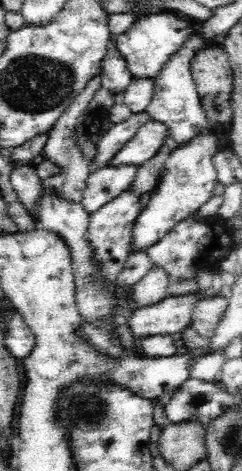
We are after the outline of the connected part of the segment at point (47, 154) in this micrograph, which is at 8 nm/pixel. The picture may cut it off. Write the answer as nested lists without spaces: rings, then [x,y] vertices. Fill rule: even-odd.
[[[101,71],[96,73],[96,76],[87,82],[85,89],[77,95],[76,99],[73,99],[72,105],[69,105],[55,122],[55,125],[47,132],[47,143],[43,147],[41,158],[47,159],[53,164],[61,166],[61,171],[43,179],[42,184],[47,193],[52,195],[58,195],[65,201],[79,202],[82,198],[82,191],[85,189],[86,177],[91,173],[91,163],[84,159],[80,152],[79,146],[75,141],[75,124],[79,115],[81,115],[85,108],[90,105],[95,93],[102,89],[101,84]]]

